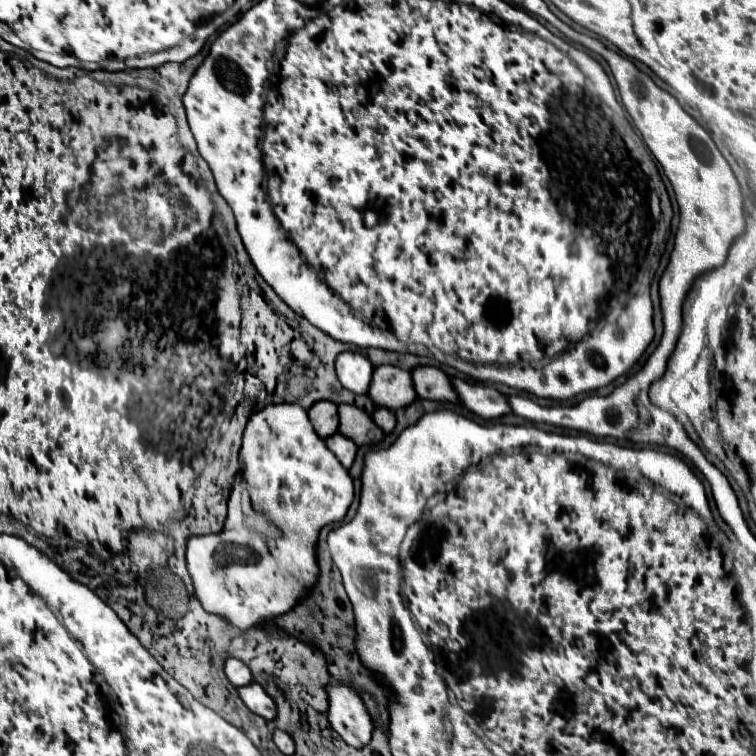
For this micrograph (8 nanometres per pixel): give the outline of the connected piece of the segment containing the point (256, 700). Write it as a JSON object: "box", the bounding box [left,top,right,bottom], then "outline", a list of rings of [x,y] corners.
{"box":[238,683,276,721],"outline":[[[258,683],[238,687],[238,693],[240,693],[242,701],[248,705],[248,709],[252,709],[256,715],[260,715],[268,721],[276,719],[276,703]]]}

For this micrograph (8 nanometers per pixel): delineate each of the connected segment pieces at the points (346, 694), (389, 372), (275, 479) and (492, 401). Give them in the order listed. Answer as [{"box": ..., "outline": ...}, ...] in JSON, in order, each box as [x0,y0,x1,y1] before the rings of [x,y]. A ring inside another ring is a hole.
[{"box":[328,683,372,747],"outline":[[[338,683],[328,685],[330,709],[328,721],[332,729],[352,747],[362,747],[372,739],[372,719],[360,697]]]},{"box":[368,365,416,411],"outline":[[[378,365],[374,369],[368,395],[376,405],[388,407],[390,411],[408,407],[416,399],[410,371],[396,365]]]},{"box":[186,403,354,629],"outline":[[[290,403],[268,405],[264,411],[258,411],[256,415],[250,417],[250,421],[246,425],[246,431],[244,431],[244,443],[242,443],[242,449],[240,449],[240,463],[242,463],[242,471],[236,477],[236,487],[232,489],[232,495],[230,495],[230,501],[228,501],[228,519],[226,519],[224,531],[220,531],[220,535],[190,537],[188,545],[186,545],[186,565],[188,565],[190,577],[194,581],[194,587],[196,587],[196,593],[198,593],[198,599],[200,599],[202,607],[208,613],[216,613],[216,615],[224,617],[230,625],[234,625],[238,629],[248,629],[252,625],[262,623],[264,619],[274,619],[278,615],[288,613],[318,583],[318,577],[320,577],[320,567],[318,567],[318,561],[316,561],[318,533],[320,533],[320,529],[324,525],[342,521],[346,517],[346,511],[348,511],[348,507],[350,507],[350,503],[354,499],[354,485],[352,485],[352,479],[350,479],[348,471],[332,455],[332,451],[328,451],[328,447],[324,447],[324,441],[312,429],[308,413],[300,405],[290,405]]]},{"box":[452,379,510,419],"outline":[[[452,379],[462,405],[466,405],[472,413],[484,417],[484,419],[496,419],[510,413],[510,405],[506,395],[502,395],[498,389],[490,385],[480,383],[468,383],[462,379]]]}]

